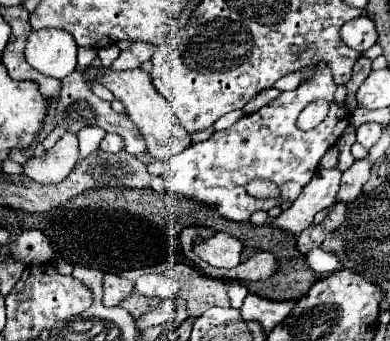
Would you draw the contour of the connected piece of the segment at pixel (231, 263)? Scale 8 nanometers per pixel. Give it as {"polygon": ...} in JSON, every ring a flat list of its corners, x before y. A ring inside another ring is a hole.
{"polygon":[[218,232,208,240,200,240,192,250,198,258,218,268,234,268,240,264,240,240,224,232]]}

